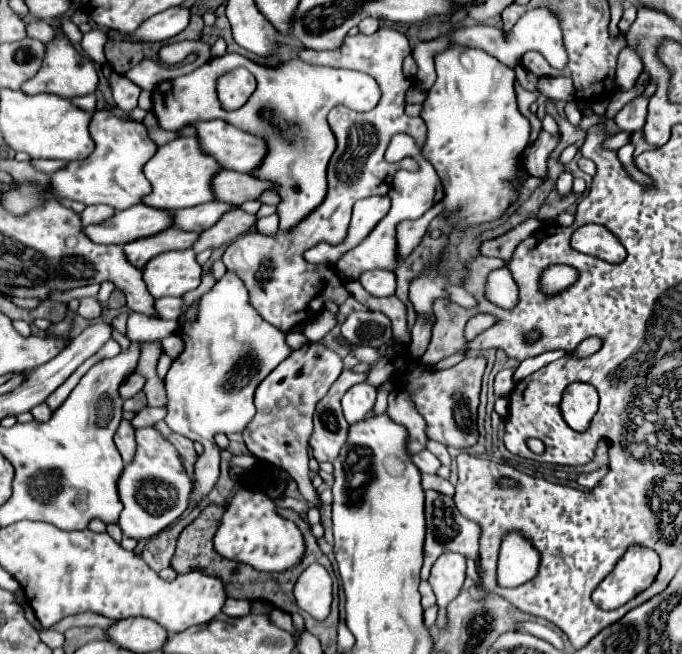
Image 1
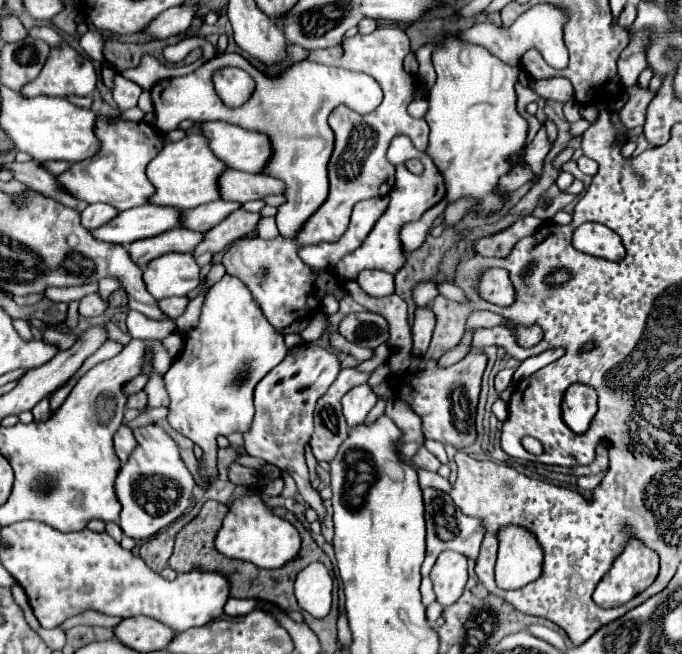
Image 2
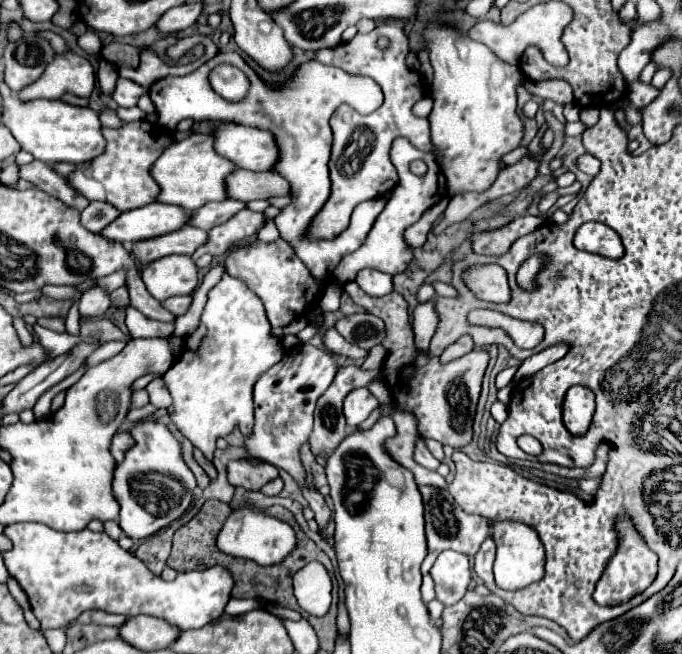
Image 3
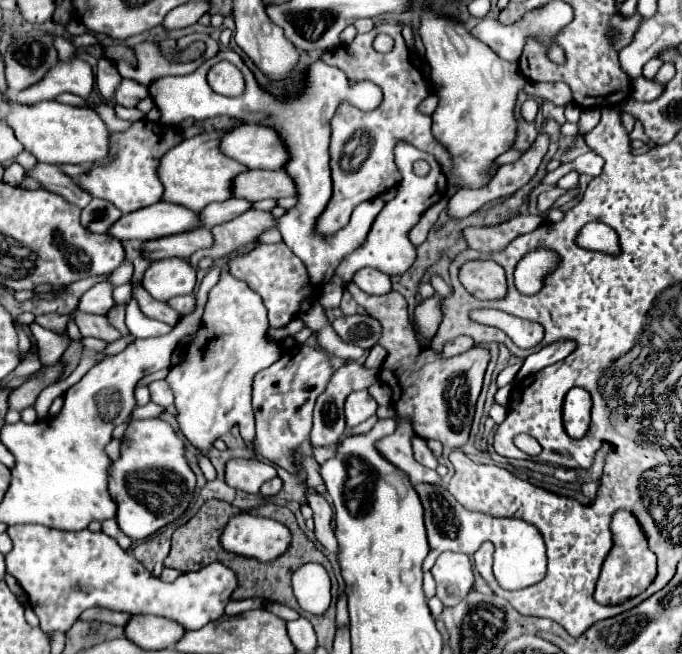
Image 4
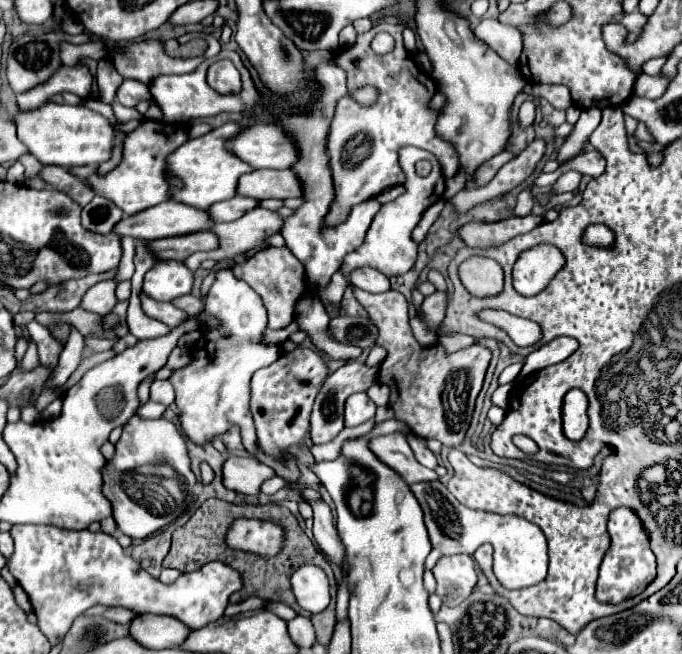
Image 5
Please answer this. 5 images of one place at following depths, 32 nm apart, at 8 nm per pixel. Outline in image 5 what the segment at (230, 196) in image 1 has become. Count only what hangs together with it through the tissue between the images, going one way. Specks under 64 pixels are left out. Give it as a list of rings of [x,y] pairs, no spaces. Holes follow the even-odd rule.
[[[254,170],[250,174],[240,176],[236,194],[254,200],[282,200],[290,196],[302,196],[302,188],[292,170]]]

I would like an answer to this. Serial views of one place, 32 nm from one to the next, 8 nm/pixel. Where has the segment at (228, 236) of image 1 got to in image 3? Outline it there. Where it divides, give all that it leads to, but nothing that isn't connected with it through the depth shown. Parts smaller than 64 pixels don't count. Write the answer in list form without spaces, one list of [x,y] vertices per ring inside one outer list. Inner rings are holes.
[[[240,210],[236,212],[230,220],[226,220],[224,224],[218,224],[216,228],[212,228],[208,232],[208,242],[202,244],[192,258],[198,260],[202,254],[226,254],[228,250],[232,250],[236,244],[248,242],[256,236],[256,232],[260,230],[260,226],[264,224],[266,216],[262,212],[250,212],[250,210]]]

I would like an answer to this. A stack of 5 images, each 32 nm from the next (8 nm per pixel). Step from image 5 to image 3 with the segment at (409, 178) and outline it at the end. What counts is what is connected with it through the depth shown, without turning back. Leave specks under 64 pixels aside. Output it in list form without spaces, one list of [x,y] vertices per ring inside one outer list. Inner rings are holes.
[[[396,138],[392,148],[390,148],[390,160],[392,164],[396,164],[396,170],[398,170],[398,184],[396,188],[392,190],[392,196],[384,208],[384,212],[378,216],[378,220],[374,222],[370,234],[366,236],[364,244],[342,258],[342,262],[336,266],[334,270],[334,278],[338,278],[342,284],[350,282],[356,278],[356,274],[364,268],[374,268],[374,270],[380,270],[380,272],[388,272],[388,274],[398,274],[406,268],[406,264],[412,260],[412,250],[408,248],[408,244],[404,242],[402,238],[402,232],[404,228],[408,228],[410,224],[414,224],[416,220],[420,220],[420,216],[432,208],[436,202],[440,202],[444,196],[446,196],[446,180],[444,180],[444,174],[440,172],[436,160],[432,154],[422,154],[418,148],[414,148],[410,144],[408,138]],[[412,160],[424,160],[426,166],[428,166],[428,172],[424,176],[414,176],[408,168],[408,162]]]

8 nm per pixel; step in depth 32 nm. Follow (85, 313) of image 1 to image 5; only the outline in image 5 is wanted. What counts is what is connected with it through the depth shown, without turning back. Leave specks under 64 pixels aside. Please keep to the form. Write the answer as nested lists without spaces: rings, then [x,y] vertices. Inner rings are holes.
[[[104,280],[100,284],[94,284],[84,294],[80,308],[88,310],[88,312],[94,312],[94,314],[100,314],[100,316],[106,316],[116,304],[114,290],[116,290],[116,282],[114,280]]]

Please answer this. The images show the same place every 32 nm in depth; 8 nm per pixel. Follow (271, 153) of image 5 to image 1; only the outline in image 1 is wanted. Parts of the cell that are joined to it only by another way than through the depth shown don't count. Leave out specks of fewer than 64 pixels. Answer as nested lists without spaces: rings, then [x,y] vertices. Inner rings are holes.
[[[204,120],[204,122],[196,122],[196,138],[200,140],[200,148],[204,152],[208,152],[210,156],[216,158],[216,162],[220,164],[220,168],[226,170],[236,170],[236,172],[252,172],[252,168],[256,168],[256,164],[260,164],[260,160],[264,158],[264,140],[240,132],[238,128],[234,128],[232,124],[224,122],[224,120]]]

